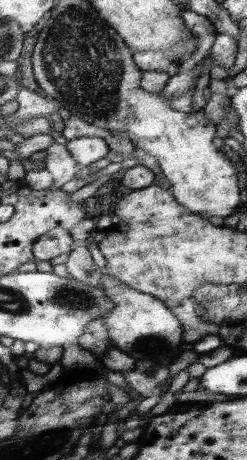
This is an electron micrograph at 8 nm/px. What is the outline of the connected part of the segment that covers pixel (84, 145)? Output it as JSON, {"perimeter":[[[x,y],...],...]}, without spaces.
{"perimeter":[[[98,137],[74,139],[68,141],[65,148],[73,154],[73,158],[78,162],[79,170],[74,176],[76,179],[84,179],[87,178],[87,176],[96,173],[98,170],[89,171],[87,166],[92,162],[105,158],[112,149],[109,148],[109,144],[105,143],[103,138]]]}

